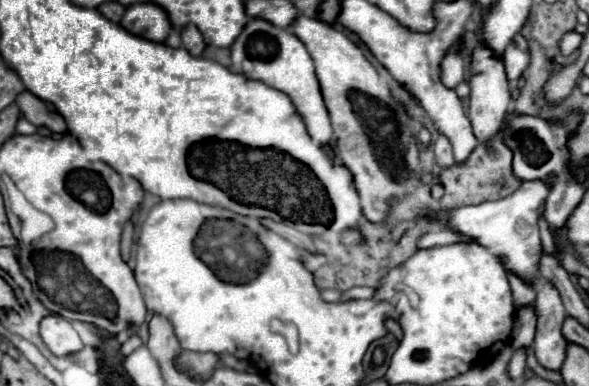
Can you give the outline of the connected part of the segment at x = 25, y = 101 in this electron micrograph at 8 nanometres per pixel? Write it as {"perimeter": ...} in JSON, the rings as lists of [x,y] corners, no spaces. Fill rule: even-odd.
{"perimeter":[[[22,92],[20,98],[16,98],[16,104],[18,104],[22,116],[26,120],[30,120],[34,126],[46,126],[48,128],[48,126],[52,126],[52,120],[58,118],[58,114],[50,112],[46,108],[46,104],[30,92]]]}

